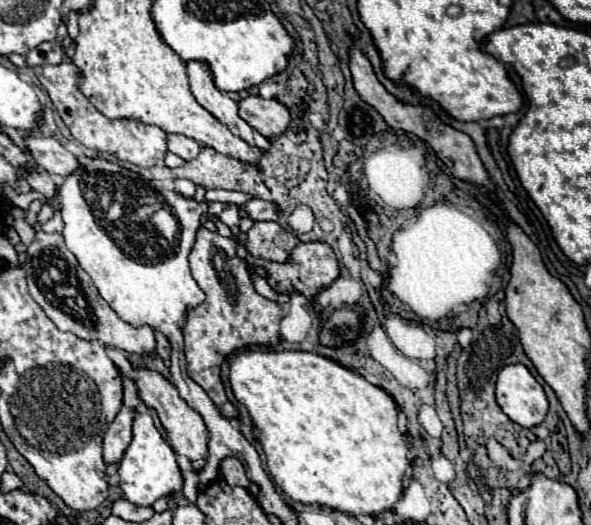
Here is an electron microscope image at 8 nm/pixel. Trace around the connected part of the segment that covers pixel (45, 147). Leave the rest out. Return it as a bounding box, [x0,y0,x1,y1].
[24,135,78,177]

